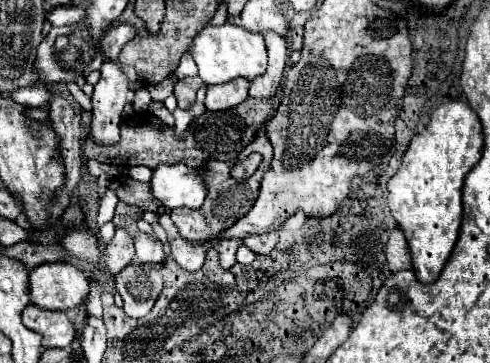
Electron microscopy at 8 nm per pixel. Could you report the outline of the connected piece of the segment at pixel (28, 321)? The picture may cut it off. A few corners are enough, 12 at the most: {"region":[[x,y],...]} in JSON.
{"region":[[34,305],[22,323],[42,335],[42,347],[70,347],[74,325],[62,311]]}

